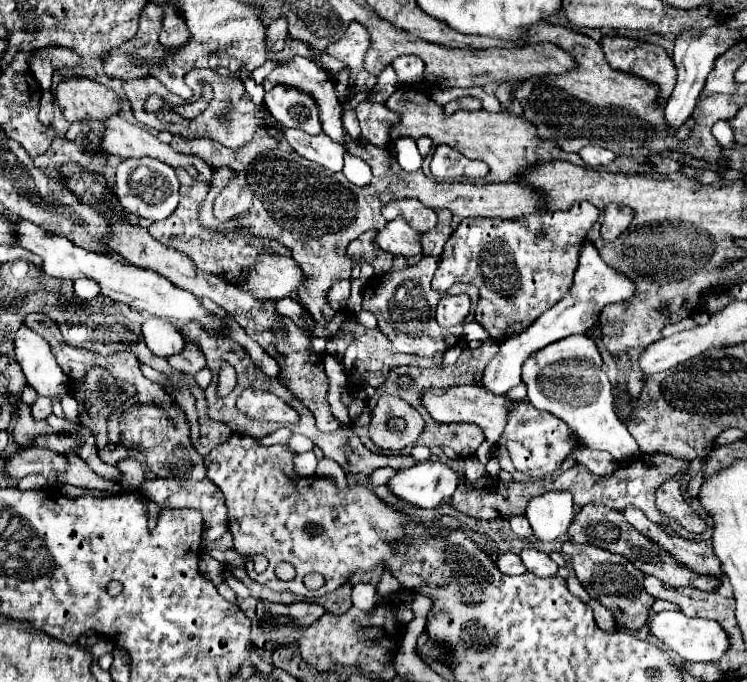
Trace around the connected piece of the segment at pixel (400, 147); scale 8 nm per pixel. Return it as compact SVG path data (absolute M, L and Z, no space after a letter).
M399 137L399 139L393 139L391 141L391 151L397 159L397 163L405 169L405 171L417 171L421 167L421 161L423 157L419 155L417 151L417 145L411 137Z

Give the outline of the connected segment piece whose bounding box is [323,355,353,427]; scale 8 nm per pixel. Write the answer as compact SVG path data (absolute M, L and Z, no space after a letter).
M323 355L323 367L325 367L327 381L329 381L327 401L331 405L331 413L343 427L349 427L349 425L353 425L353 421L349 417L347 405L343 403L343 391L345 391L345 385L347 385L345 367L343 367L341 359L335 357L335 355Z

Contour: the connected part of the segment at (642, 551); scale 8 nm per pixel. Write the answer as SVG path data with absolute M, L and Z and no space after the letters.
M585 505L585 507L581 507L579 513L575 515L575 521L571 523L571 529L569 529L567 537L575 543L593 543L593 545L597 545L601 549L607 549L611 553L619 553L625 559L629 559L641 573L653 575L669 587L695 587L695 589L701 589L701 591L715 591L721 585L719 579L715 579L713 575L695 573L689 567L675 561L669 551L665 551L661 545L657 545L655 541L645 537L633 525L629 525L627 519L623 517L623 513L619 513L615 509L607 509L605 505Z

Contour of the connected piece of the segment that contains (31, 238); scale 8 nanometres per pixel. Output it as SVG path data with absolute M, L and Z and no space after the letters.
M19 219L13 225L15 225L15 233L19 237L19 245L43 259L43 271L49 277L69 279L69 281L75 281L79 277L87 277L87 279L95 281L101 287L101 293L105 297L109 297L113 301L119 301L119 303L125 303L135 311L147 311L147 313L157 315L157 317L167 317L167 319L171 319L173 323L179 323L179 325L187 323L187 321L199 321L209 331L211 337L227 337L223 323L217 323L209 313L205 313L205 309L199 305L199 301L193 293L175 287L163 275L159 275L155 271L149 271L149 269L135 267L135 265L115 263L109 257L105 257L101 253L87 251L83 247L77 247L73 241L67 241L67 237L49 233L43 227L31 223L31 221Z

